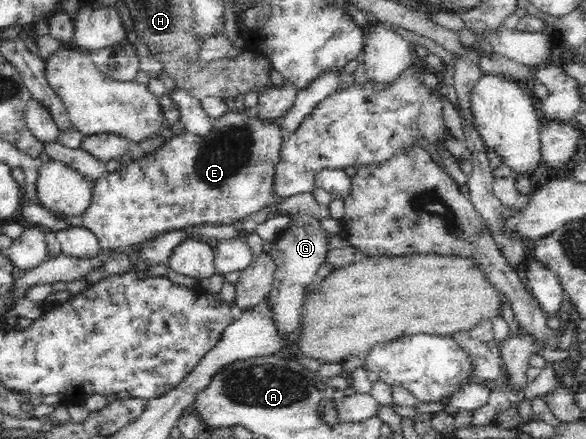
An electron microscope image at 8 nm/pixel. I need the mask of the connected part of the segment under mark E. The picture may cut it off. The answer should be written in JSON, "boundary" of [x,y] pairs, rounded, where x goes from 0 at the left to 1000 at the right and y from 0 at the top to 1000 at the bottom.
{"boundary":[[[418,246],[413,253],[394,248],[381,267],[363,273],[363,298],[360,298],[360,308],[355,314],[338,314],[321,298],[309,308],[295,308],[292,314],[283,317],[282,326],[265,339],[261,349],[249,351],[246,358],[239,358],[220,374],[206,371],[206,380],[195,392],[176,392],[160,417],[159,460],[152,469],[152,476],[138,490],[137,513],[166,533],[172,567],[184,572],[191,581],[191,590],[206,590],[210,597],[215,597],[218,581],[234,579],[234,572],[241,572],[246,554],[258,551],[282,528],[304,524],[305,519],[329,517],[331,513],[394,513],[401,503],[418,501],[428,485],[456,472],[469,472],[480,460],[480,456],[466,449],[464,426],[466,401],[469,399],[469,383],[478,360],[481,326],[483,312],[476,276],[469,276],[469,280],[444,280],[437,269],[437,251],[433,248]]]}

